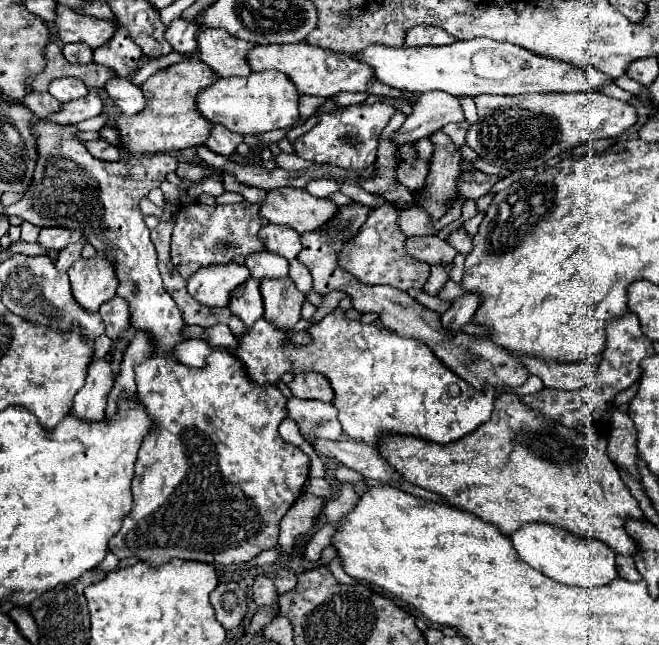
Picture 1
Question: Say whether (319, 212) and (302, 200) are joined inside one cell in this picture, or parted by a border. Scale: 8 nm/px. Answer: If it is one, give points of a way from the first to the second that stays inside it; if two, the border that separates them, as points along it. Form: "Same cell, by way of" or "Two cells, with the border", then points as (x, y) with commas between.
Same cell, by way of (319, 211)

